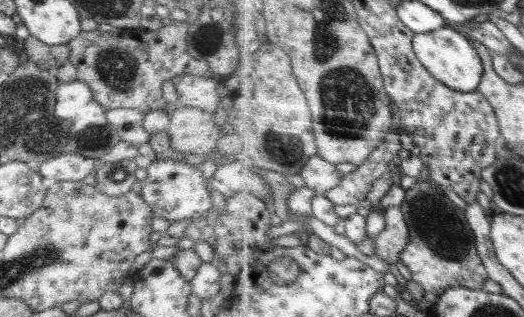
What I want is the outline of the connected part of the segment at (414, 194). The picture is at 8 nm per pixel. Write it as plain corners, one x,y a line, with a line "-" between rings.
420,177
420,183
414,184
411,188
407,189
407,198
402,206
404,213
406,214
406,219
408,220
408,225
410,225
412,241
408,244
408,247
401,253
401,261
410,269
413,280
421,284
426,292
437,294
438,297
440,297
446,290
455,287
469,287
470,289
476,290
483,289
485,283
489,281
489,271
486,269
482,256
479,254
477,246
477,235
475,234
474,228
469,222
467,212
464,212
464,210
460,209
460,207
456,205
456,203
453,203
450,200
450,197
446,195
446,190
444,190
441,186
434,184
430,179
423,181

